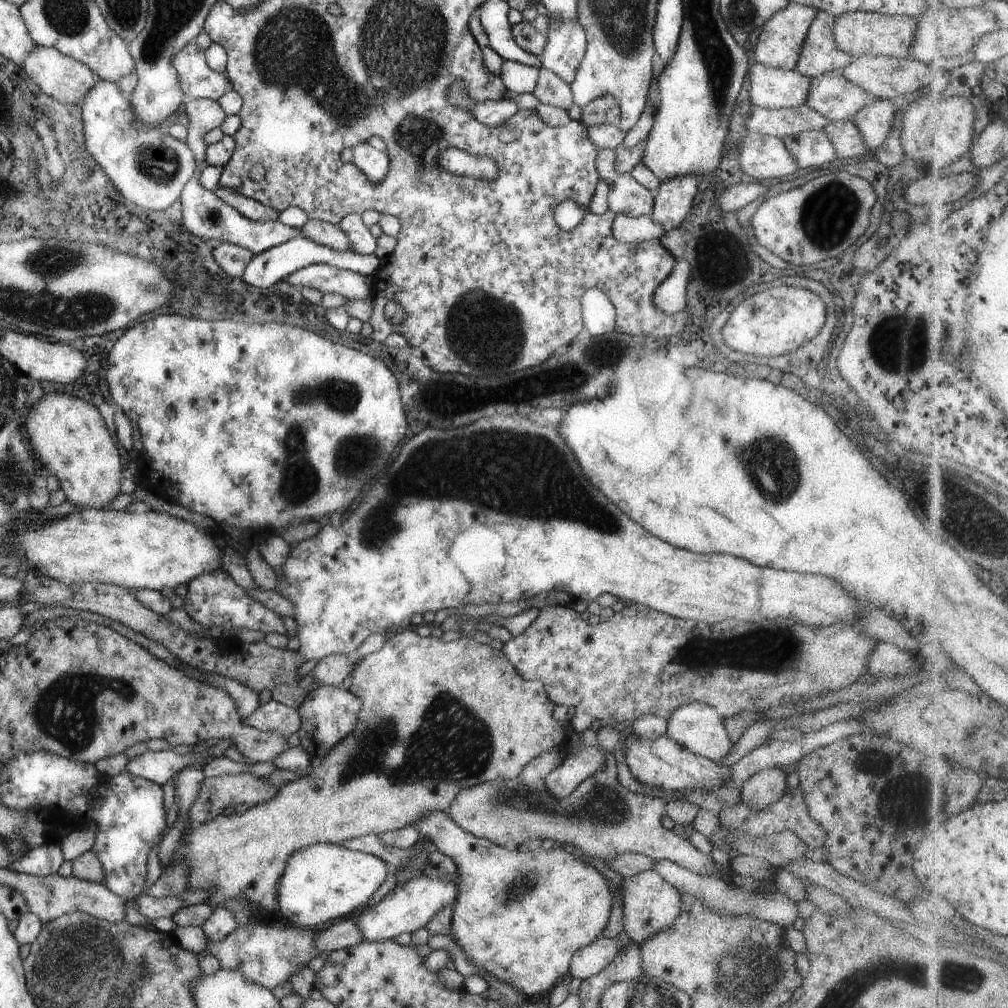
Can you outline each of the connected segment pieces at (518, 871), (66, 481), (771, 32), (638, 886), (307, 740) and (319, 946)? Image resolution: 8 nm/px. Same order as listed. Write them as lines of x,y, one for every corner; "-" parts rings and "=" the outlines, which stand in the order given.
443,811
425,814
414,827
419,839
426,838
434,850
448,856
455,864
459,892
449,924
455,944
471,964
511,986
523,1000
543,994
562,980
568,973
573,952
593,942
607,924
611,912
611,890
607,880
593,866
569,854
569,849
557,844
557,848
549,850
534,845
507,850
463,832
=
49,394
34,406
26,423
31,448
43,466
53,471
66,500
80,510
107,508
119,494
123,470
117,446
99,412
93,405
65,394
=
789,1
789,4
785,8
777,10
761,26
761,32
757,38
757,42
755,42
755,48
753,48
754,61
767,68
793,70
795,62
799,58
799,51
801,50
801,44
803,44
806,31
811,22
813,22
813,18
815,18
817,12
818,10
815,10
813,7
795,4
795,2
791,1
=
647,869
639,874
623,877
620,882
621,902
623,902
623,931
637,945
640,945
644,939
653,936
657,930
667,928
675,918
679,906
681,906
680,893
667,880
661,878
655,870
=
320,685
315,690
311,690
297,708
300,725
296,733
299,736
301,748
307,752
307,756
323,758
323,754
329,752
329,748
341,742
353,730
359,708
361,708
359,698
353,696
348,690
341,690
339,686
=
350,915
327,929
317,932
313,948
319,952
319,955
326,955
361,941
361,930
357,926
355,915

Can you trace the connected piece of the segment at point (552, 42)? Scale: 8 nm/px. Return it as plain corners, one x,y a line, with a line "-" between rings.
547,13
545,18
547,18
548,34
544,50
541,52
541,67
558,75
565,83
571,83
585,53
585,30
578,22
578,16
572,19
558,19

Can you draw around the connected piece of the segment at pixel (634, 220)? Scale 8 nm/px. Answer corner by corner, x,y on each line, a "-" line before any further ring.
619,214
612,221
613,237
621,243
638,244
648,239
659,239
663,233
661,224
654,222
649,215
629,217

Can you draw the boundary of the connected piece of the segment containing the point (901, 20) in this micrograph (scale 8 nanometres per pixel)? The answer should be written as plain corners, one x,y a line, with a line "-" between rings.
849,12
834,16
831,26
831,38
838,51
853,57
865,55
885,55
909,59
909,46
913,40
913,32
917,28
917,18
907,15
886,15
872,12

